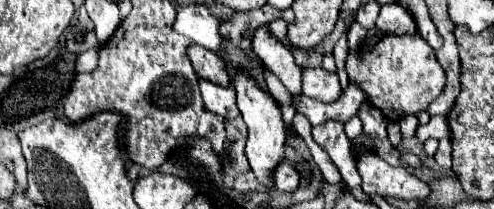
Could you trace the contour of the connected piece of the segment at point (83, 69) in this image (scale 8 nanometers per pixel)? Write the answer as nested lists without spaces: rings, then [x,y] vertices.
[[[99,47],[81,53],[77,57],[77,61],[75,61],[75,71],[77,73],[89,73],[89,71],[93,71],[97,67],[97,51],[99,51]]]

